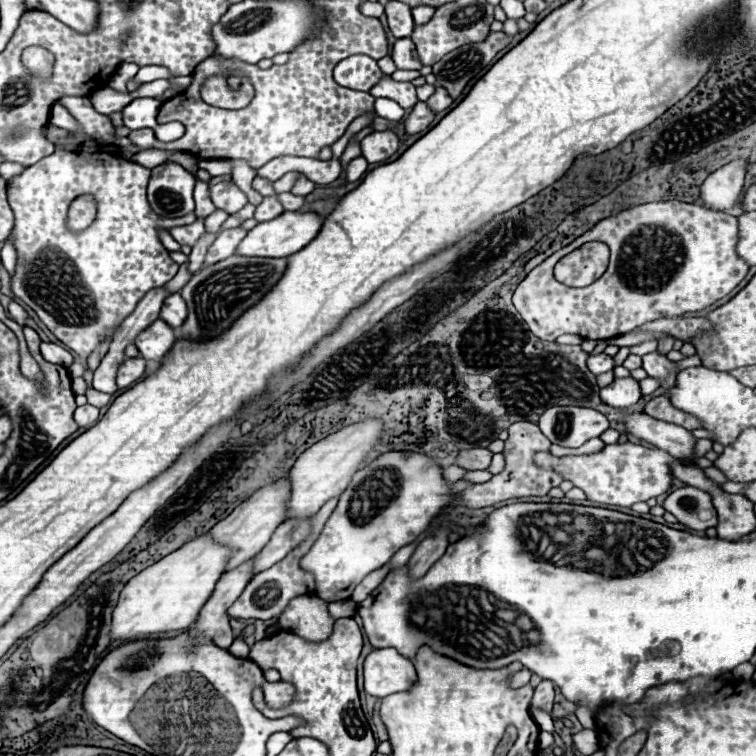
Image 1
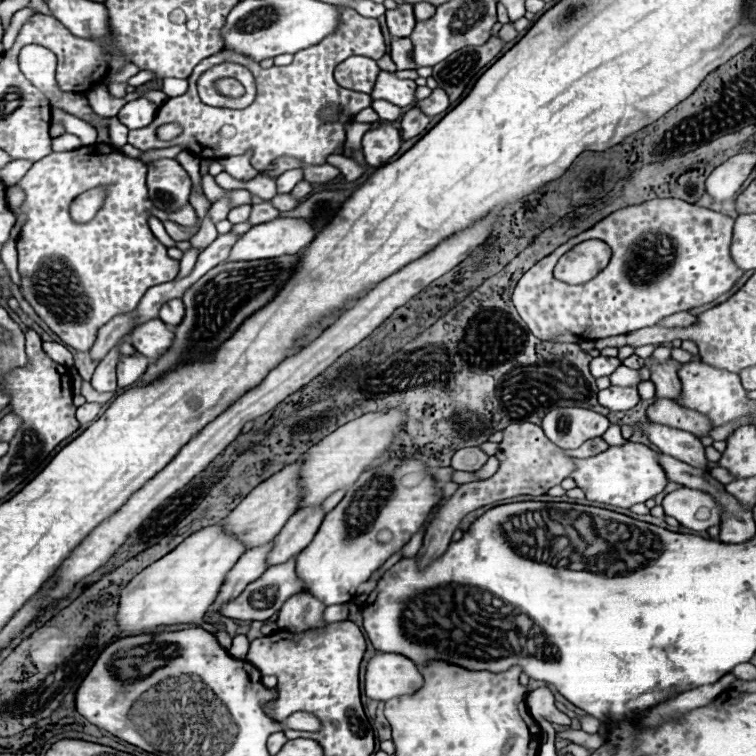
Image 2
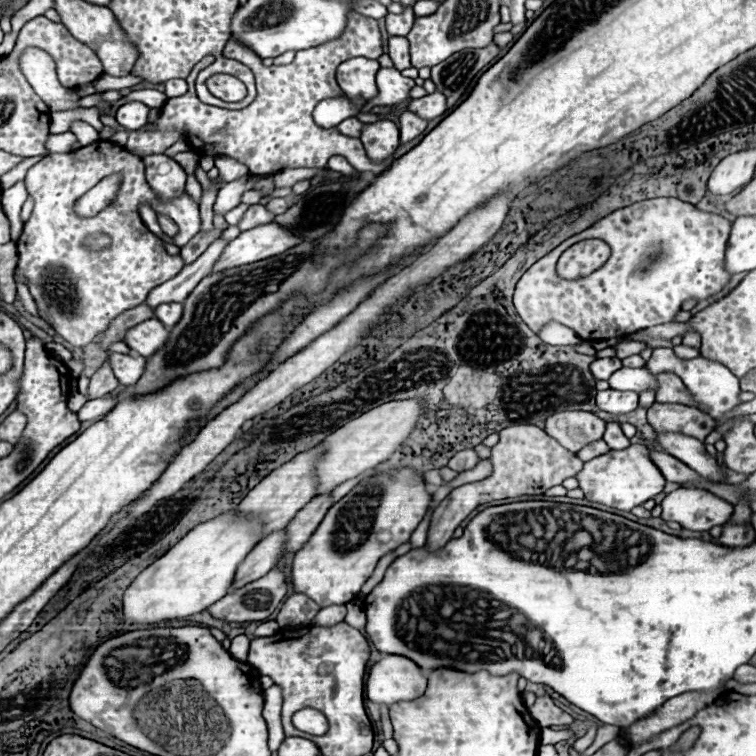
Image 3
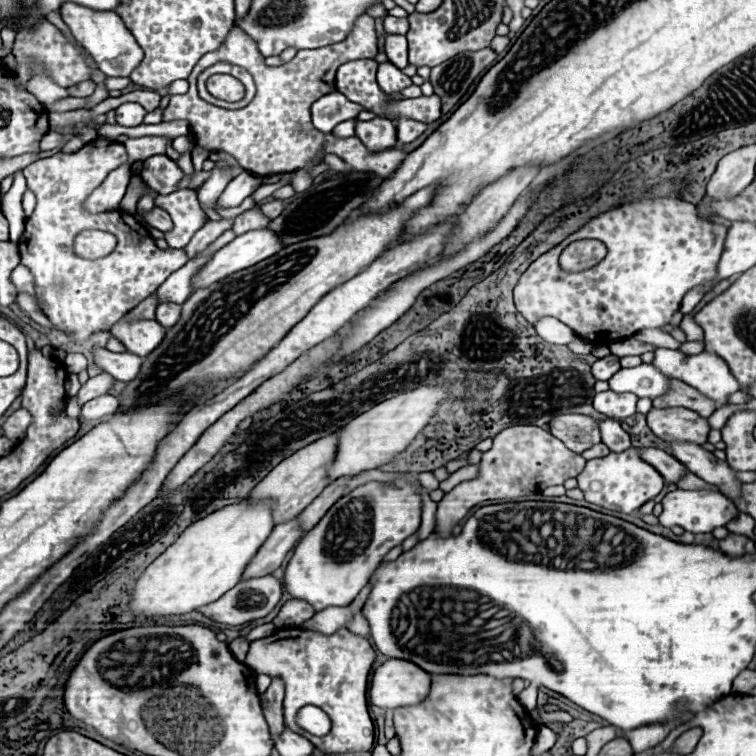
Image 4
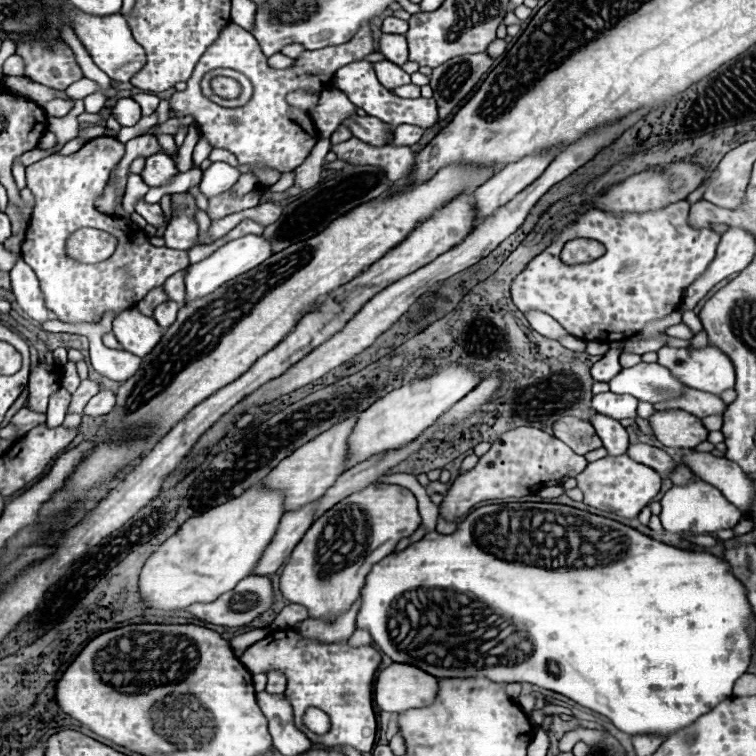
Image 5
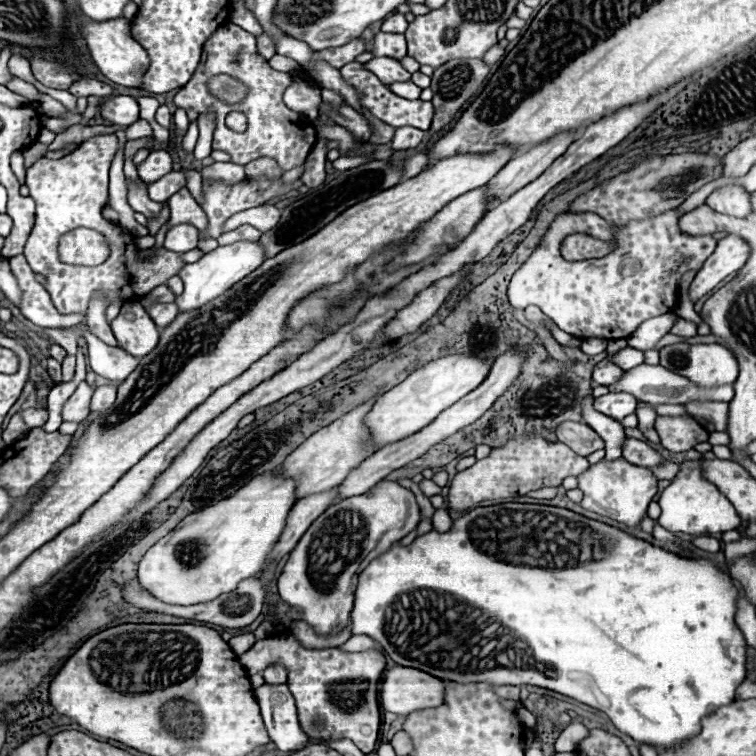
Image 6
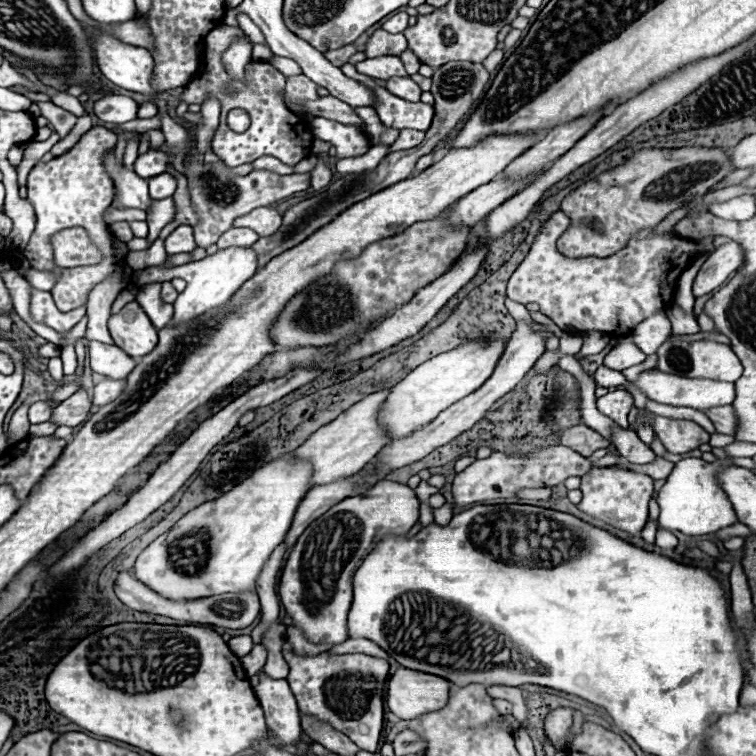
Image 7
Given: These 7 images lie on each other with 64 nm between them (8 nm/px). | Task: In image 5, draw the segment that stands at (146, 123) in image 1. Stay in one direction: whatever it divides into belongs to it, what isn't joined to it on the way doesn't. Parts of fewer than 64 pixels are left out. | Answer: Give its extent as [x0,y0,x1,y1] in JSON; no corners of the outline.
[110,98,142,126]

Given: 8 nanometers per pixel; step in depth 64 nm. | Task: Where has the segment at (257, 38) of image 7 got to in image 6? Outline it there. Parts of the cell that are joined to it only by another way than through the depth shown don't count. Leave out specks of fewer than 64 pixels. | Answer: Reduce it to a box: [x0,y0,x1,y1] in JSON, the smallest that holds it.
[230,2,262,38]

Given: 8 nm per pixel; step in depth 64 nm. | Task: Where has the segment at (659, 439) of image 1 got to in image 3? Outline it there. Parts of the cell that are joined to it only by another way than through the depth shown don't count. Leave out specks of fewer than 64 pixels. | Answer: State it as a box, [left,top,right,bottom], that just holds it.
[658,434,724,484]

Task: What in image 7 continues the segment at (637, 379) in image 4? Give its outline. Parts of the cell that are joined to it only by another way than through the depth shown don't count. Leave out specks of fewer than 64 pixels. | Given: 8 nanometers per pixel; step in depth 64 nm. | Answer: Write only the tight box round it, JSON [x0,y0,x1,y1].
[632,368,736,410]

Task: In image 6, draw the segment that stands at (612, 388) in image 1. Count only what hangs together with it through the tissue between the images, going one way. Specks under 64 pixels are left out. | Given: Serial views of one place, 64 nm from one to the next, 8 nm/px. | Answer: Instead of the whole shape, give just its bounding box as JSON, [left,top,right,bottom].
[594,392,636,422]

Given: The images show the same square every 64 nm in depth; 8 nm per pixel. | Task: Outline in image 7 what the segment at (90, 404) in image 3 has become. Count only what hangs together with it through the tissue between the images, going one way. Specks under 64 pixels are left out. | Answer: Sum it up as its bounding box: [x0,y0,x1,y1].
[94,378,126,406]

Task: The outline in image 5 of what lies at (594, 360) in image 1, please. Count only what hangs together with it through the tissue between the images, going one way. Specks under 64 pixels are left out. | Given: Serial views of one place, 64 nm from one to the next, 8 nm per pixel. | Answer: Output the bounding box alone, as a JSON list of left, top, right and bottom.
[592,342,624,382]

